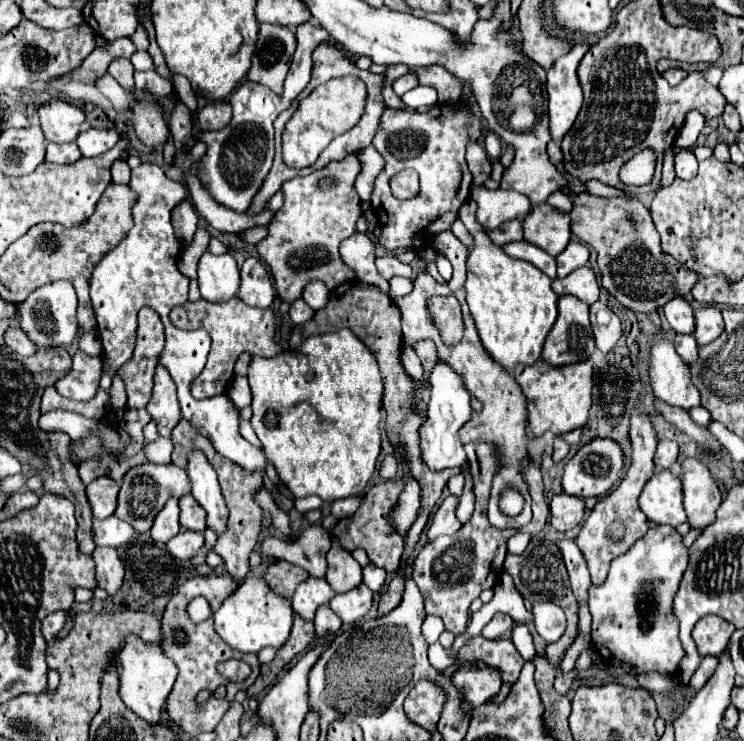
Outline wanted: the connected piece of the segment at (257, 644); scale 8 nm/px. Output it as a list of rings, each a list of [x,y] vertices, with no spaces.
[[[246,578],[238,590],[228,596],[228,600],[220,606],[218,612],[214,612],[214,626],[218,636],[232,648],[240,652],[260,652],[266,646],[282,648],[290,636],[294,620],[294,610],[290,606],[290,600],[284,600],[282,596],[274,594],[262,578]]]

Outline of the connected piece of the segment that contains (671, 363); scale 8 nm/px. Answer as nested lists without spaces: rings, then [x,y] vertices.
[[[656,336],[650,356],[650,380],[654,394],[662,402],[686,412],[700,406],[700,394],[690,380],[688,364],[676,354],[672,342]]]

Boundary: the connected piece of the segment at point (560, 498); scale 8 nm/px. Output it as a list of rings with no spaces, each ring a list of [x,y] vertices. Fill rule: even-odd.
[[[556,494],[550,500],[550,524],[558,532],[572,530],[584,516],[584,500],[568,494]]]

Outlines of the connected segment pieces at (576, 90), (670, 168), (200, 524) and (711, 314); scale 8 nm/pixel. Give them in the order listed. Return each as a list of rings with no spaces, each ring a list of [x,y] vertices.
[[[576,44],[548,70],[550,136],[558,144],[562,142],[562,136],[566,136],[566,132],[572,128],[582,108],[582,88],[576,76],[576,68],[586,50],[588,44]]]
[[[673,147],[666,150],[664,153],[663,159],[663,168],[662,168],[662,185],[669,186],[672,184],[676,174],[674,172],[674,151]]]
[[[190,494],[180,498],[180,524],[188,530],[206,530],[206,510]]]
[[[702,306],[702,308],[694,310],[694,316],[696,316],[694,338],[696,338],[698,346],[710,344],[714,338],[718,338],[724,332],[724,322],[722,322],[720,308],[716,308],[716,306]]]

